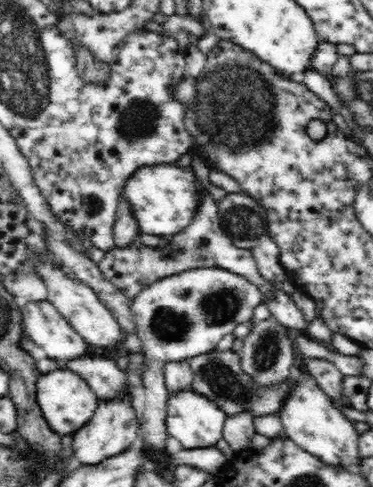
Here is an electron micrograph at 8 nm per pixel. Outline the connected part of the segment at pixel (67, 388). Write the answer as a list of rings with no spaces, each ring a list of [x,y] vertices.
[[[63,367],[44,375],[40,374],[36,382],[36,401],[49,428],[64,437],[66,434],[76,433],[91,420],[100,400],[80,374]]]

